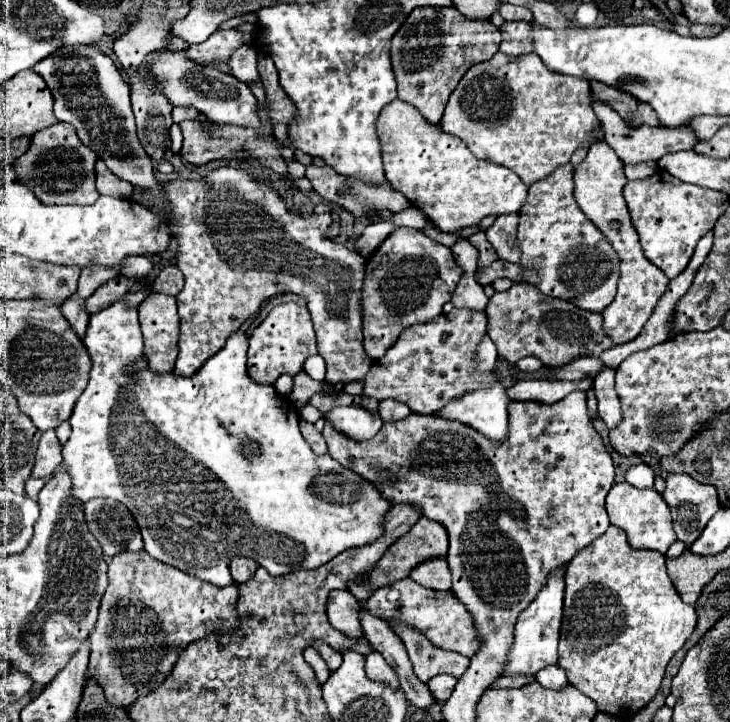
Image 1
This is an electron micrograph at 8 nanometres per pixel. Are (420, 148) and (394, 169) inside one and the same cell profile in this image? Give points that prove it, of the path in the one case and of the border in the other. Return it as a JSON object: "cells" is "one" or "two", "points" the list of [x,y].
{"cells":"one","points":[[399,168]]}

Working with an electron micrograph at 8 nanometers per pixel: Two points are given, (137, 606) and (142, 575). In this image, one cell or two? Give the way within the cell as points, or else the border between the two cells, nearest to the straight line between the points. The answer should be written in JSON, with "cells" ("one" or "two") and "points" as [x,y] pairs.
{"cells":"one","points":[[135,601]]}

